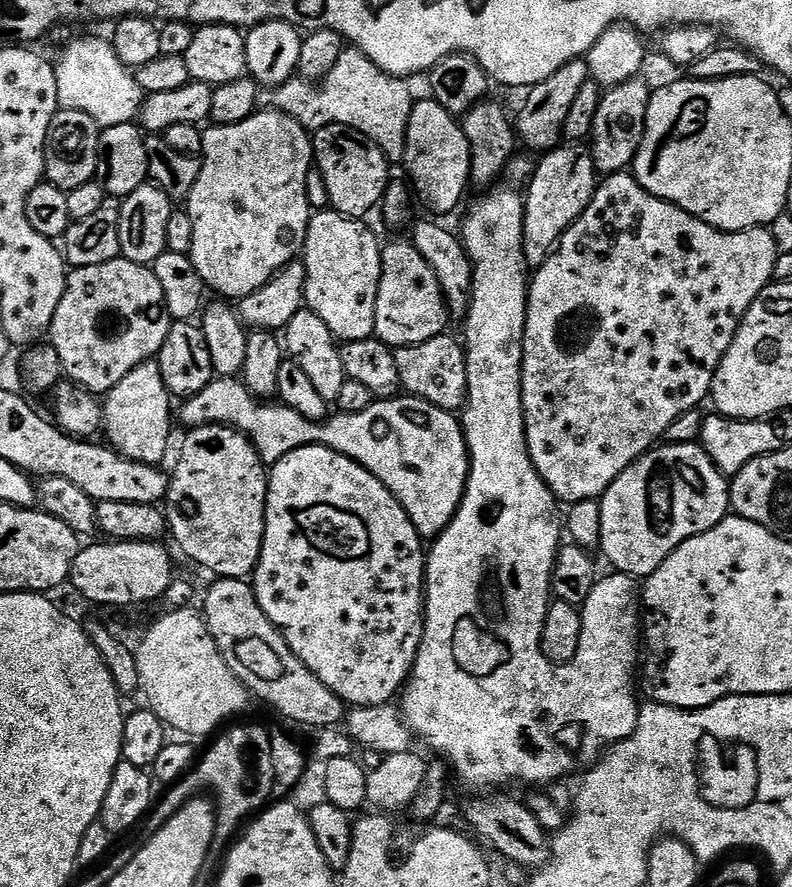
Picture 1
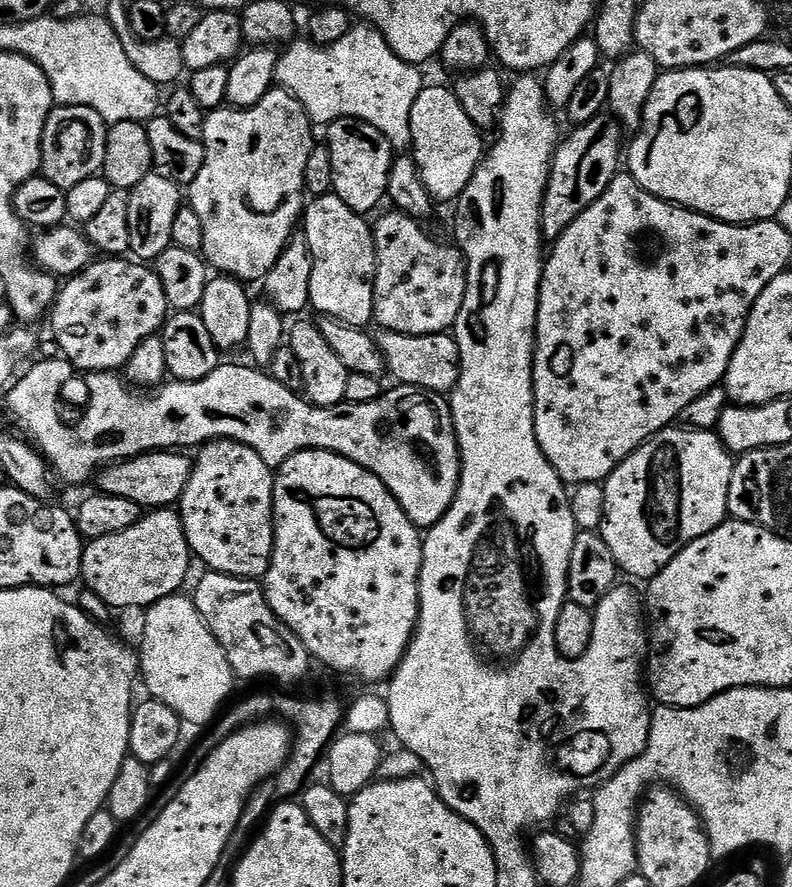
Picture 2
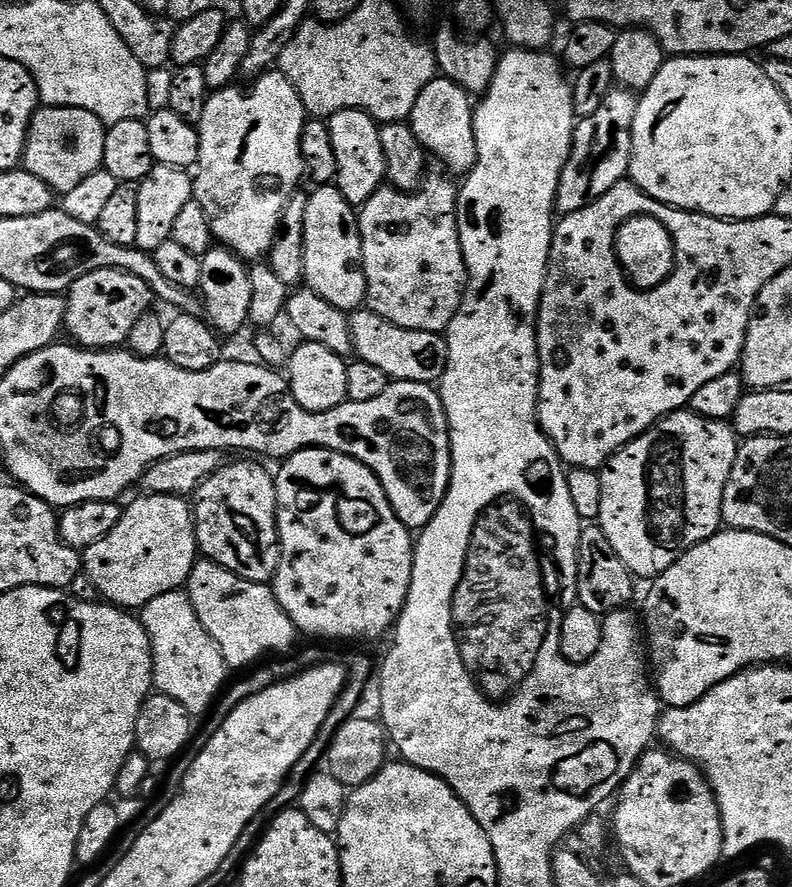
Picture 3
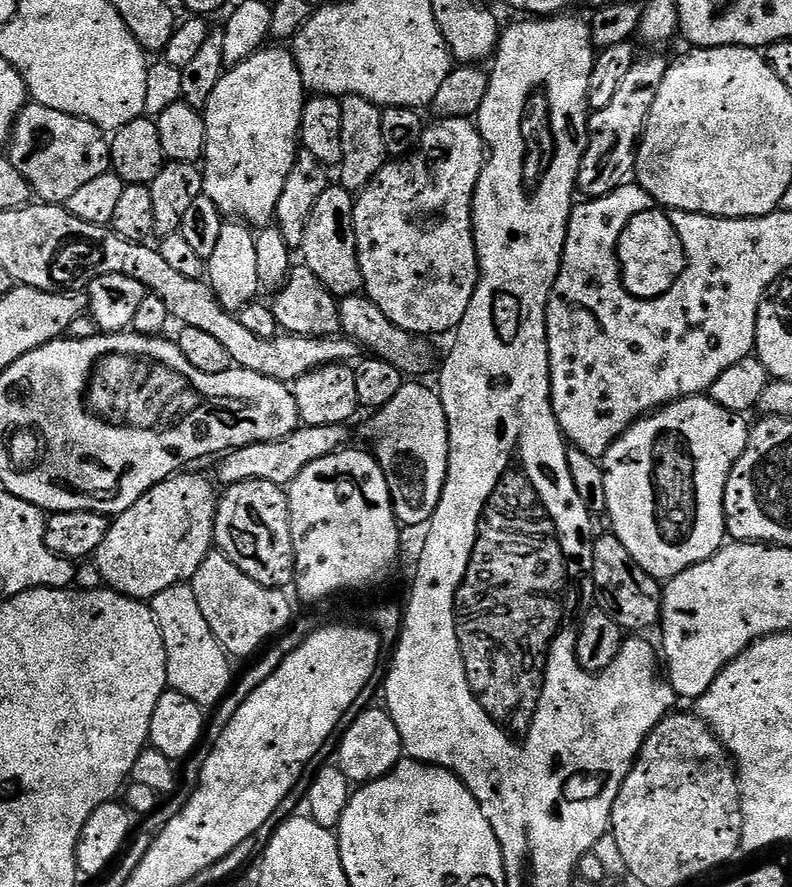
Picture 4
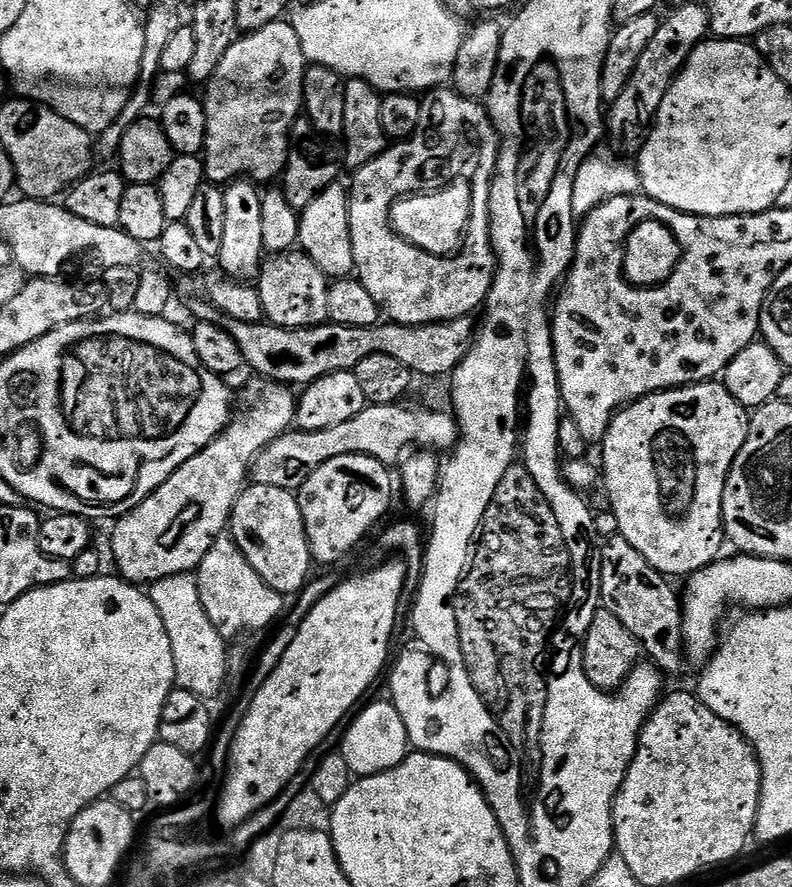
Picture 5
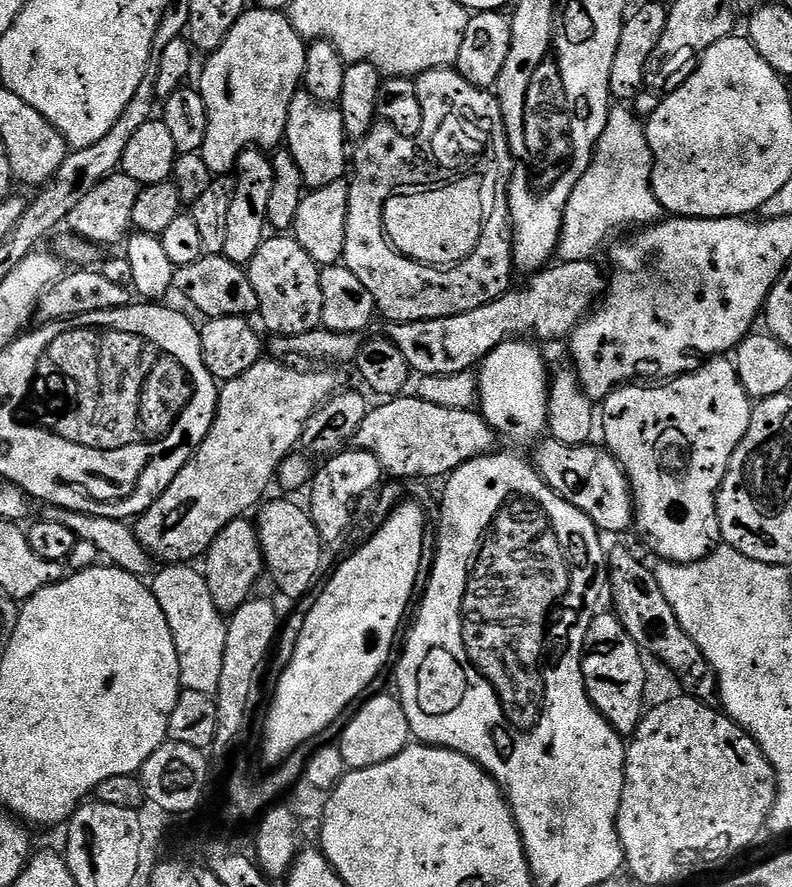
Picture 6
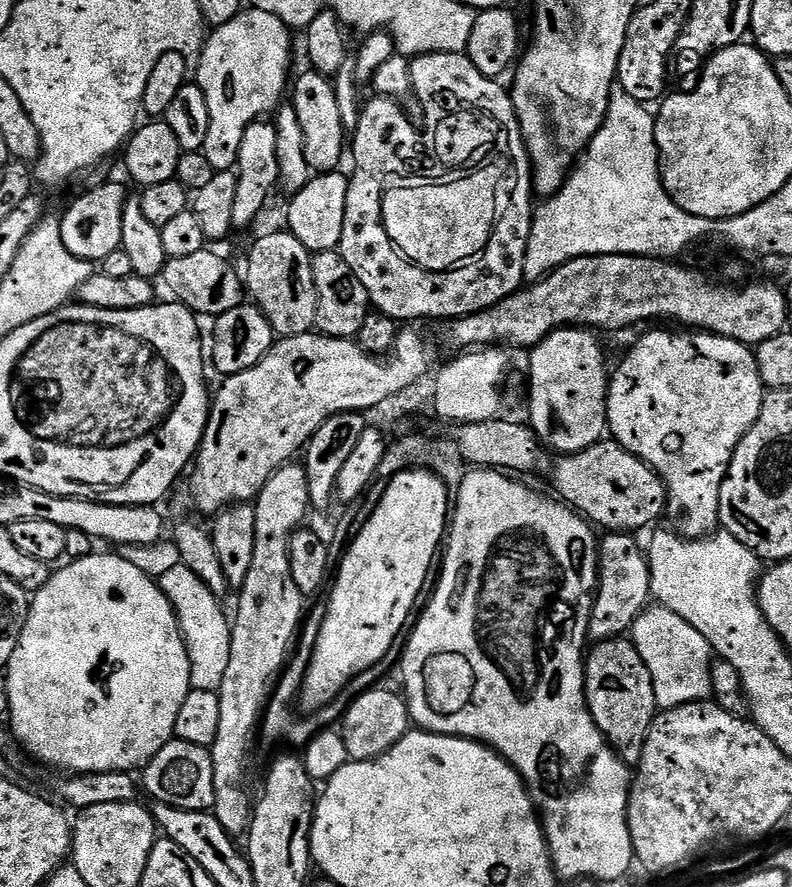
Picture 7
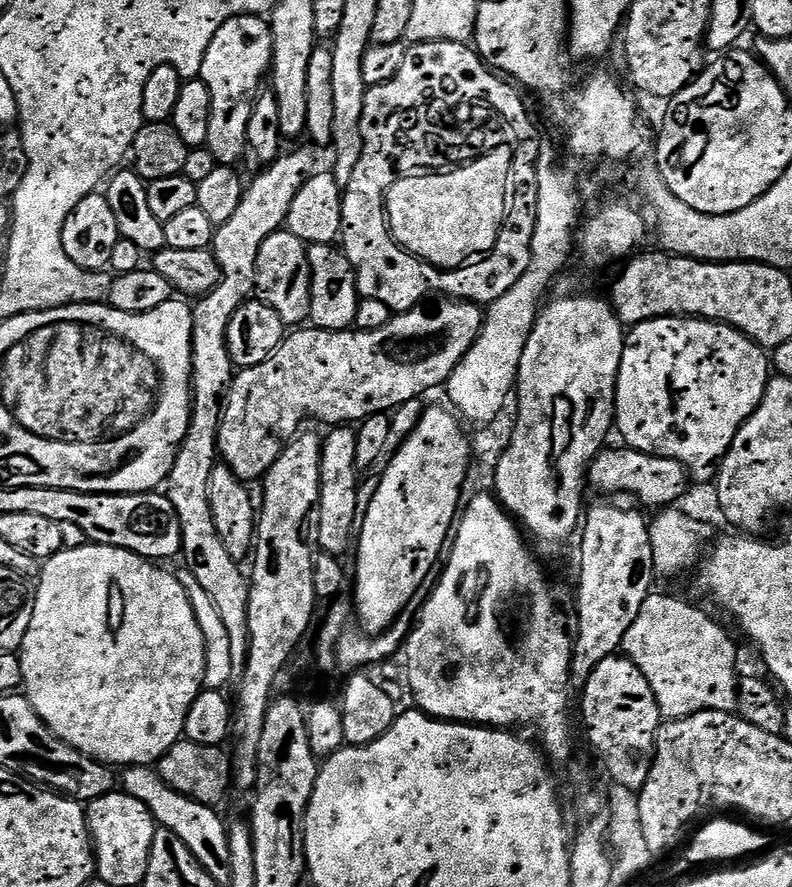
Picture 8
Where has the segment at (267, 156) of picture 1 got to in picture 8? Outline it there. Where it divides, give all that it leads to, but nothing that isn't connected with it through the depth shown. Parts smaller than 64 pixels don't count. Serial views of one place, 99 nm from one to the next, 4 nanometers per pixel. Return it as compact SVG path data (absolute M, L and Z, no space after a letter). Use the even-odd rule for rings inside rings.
M231 16L222 30L214 34L214 42L202 58L199 79L210 90L210 134L207 148L214 154L217 165L236 166L249 151L248 127L250 114L262 85L272 66L272 25L263 16Z

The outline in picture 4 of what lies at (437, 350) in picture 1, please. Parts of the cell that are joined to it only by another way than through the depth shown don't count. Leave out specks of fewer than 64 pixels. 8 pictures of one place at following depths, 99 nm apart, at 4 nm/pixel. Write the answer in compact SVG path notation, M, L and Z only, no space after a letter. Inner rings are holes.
M345 296L339 305L340 332L347 339L356 341L361 349L368 351L369 348L373 357L390 362L408 378L424 378L420 376L426 375L432 367L432 371L437 367L438 356L436 360L436 352L432 349L433 341L394 326L394 322L390 322L390 318L386 318L386 314L382 314L382 310L378 310L378 306L374 306L374 302L367 296Z

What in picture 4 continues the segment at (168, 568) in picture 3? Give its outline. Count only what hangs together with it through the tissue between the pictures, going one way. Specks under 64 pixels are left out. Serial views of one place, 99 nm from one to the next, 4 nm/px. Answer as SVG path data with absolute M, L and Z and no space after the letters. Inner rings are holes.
M177 474L154 485L130 510L123 512L109 523L106 538L102 538L102 546L98 546L94 563L101 572L103 583L113 593L127 596L141 602L151 601L153 596L162 594L175 584L191 581L192 575L202 566L202 562L213 551L214 522L216 521L216 502L218 492L212 489L213 481L204 476L184 476Z

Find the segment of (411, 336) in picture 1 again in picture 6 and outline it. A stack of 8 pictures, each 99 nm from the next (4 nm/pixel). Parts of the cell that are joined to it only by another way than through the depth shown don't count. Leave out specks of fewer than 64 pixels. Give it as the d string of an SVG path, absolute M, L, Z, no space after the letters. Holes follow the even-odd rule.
M455 67L435 68L429 72L423 72L421 76L415 77L416 93L418 98L424 102L423 106L423 124L422 130L417 136L403 136L398 134L398 130L394 130L394 126L378 122L368 131L367 136L359 141L357 150L354 152L354 167L350 172L350 183L348 186L348 213L346 214L346 246L344 247L344 255L342 262L350 270L354 270L354 275L362 281L362 286L366 286L366 290L370 290L370 294L374 298L379 315L385 316L385 321L393 324L401 324L402 322L422 322L423 320L437 320L438 318L446 318L447 316L457 316L458 314L466 314L466 310L478 310L478 306L486 306L490 302L494 302L494 298L505 296L513 287L512 272L514 273L514 261L512 258L512 245L509 243L510 236L507 231L505 233L500 226L502 224L502 216L509 215L508 188L509 182L512 180L513 170L515 168L515 160L512 152L509 150L508 135L504 129L504 115L500 109L500 101L487 88L479 88L474 86L463 76L461 72L457 72ZM468 180L472 180L472 184L476 184L476 192L480 191L480 201L484 210L484 224L482 242L475 250L470 253L460 264L451 266L437 266L434 264L419 264L411 255L400 252L392 245L388 238L388 231L384 228L384 205L387 204L390 197L394 195L403 196L404 198L411 196L424 196L428 192L442 192L444 188L456 188L456 184L468 184Z

